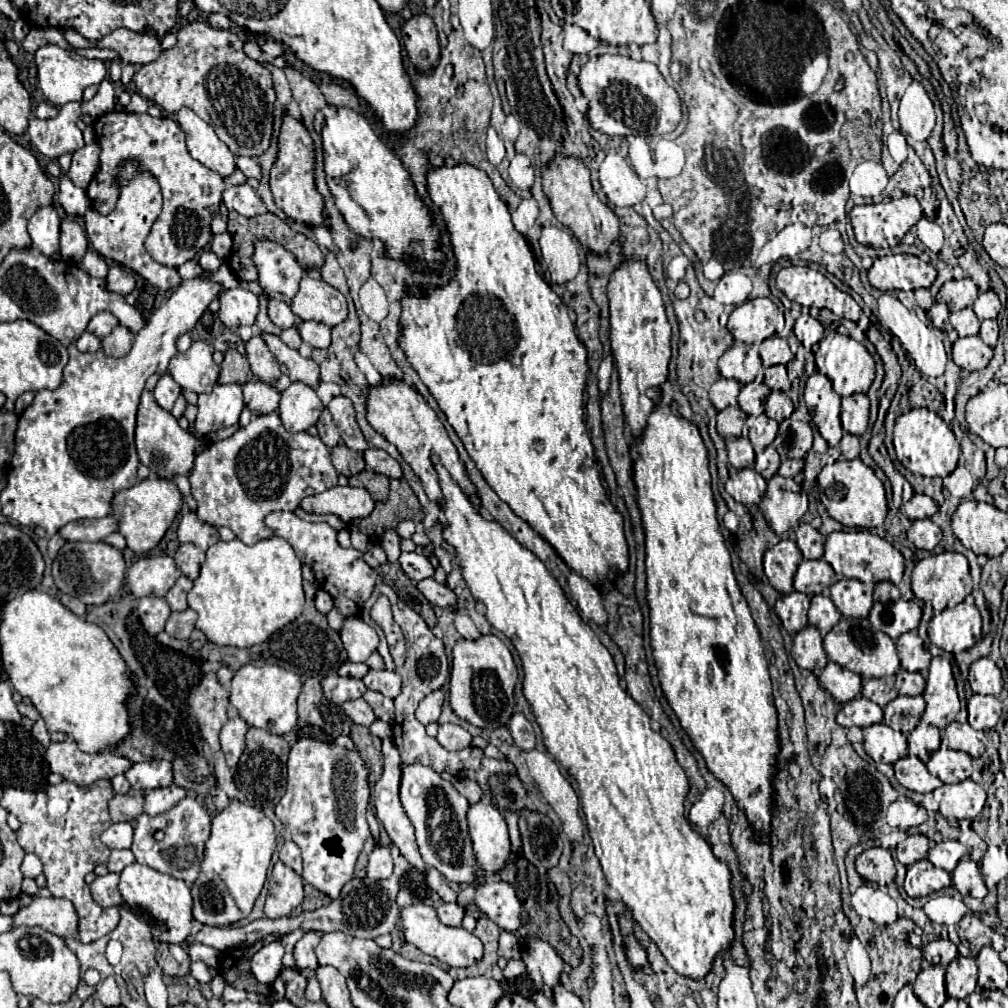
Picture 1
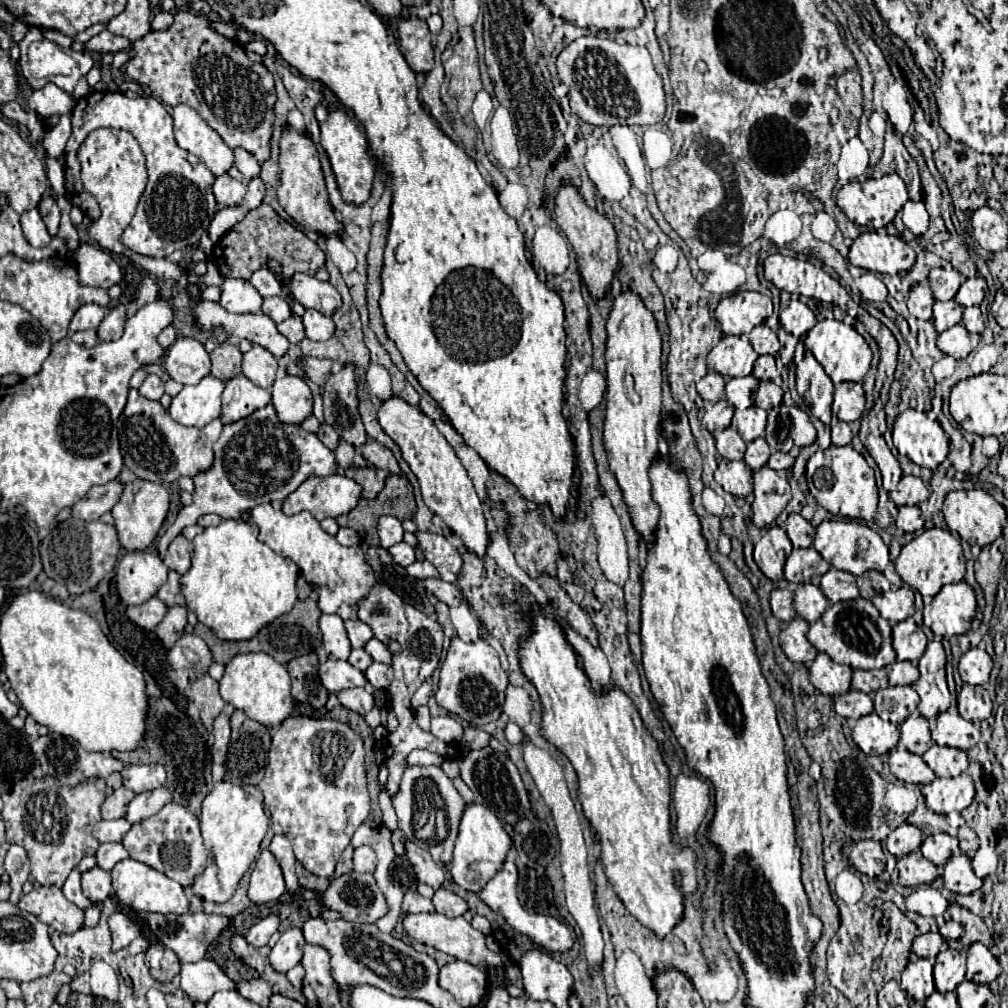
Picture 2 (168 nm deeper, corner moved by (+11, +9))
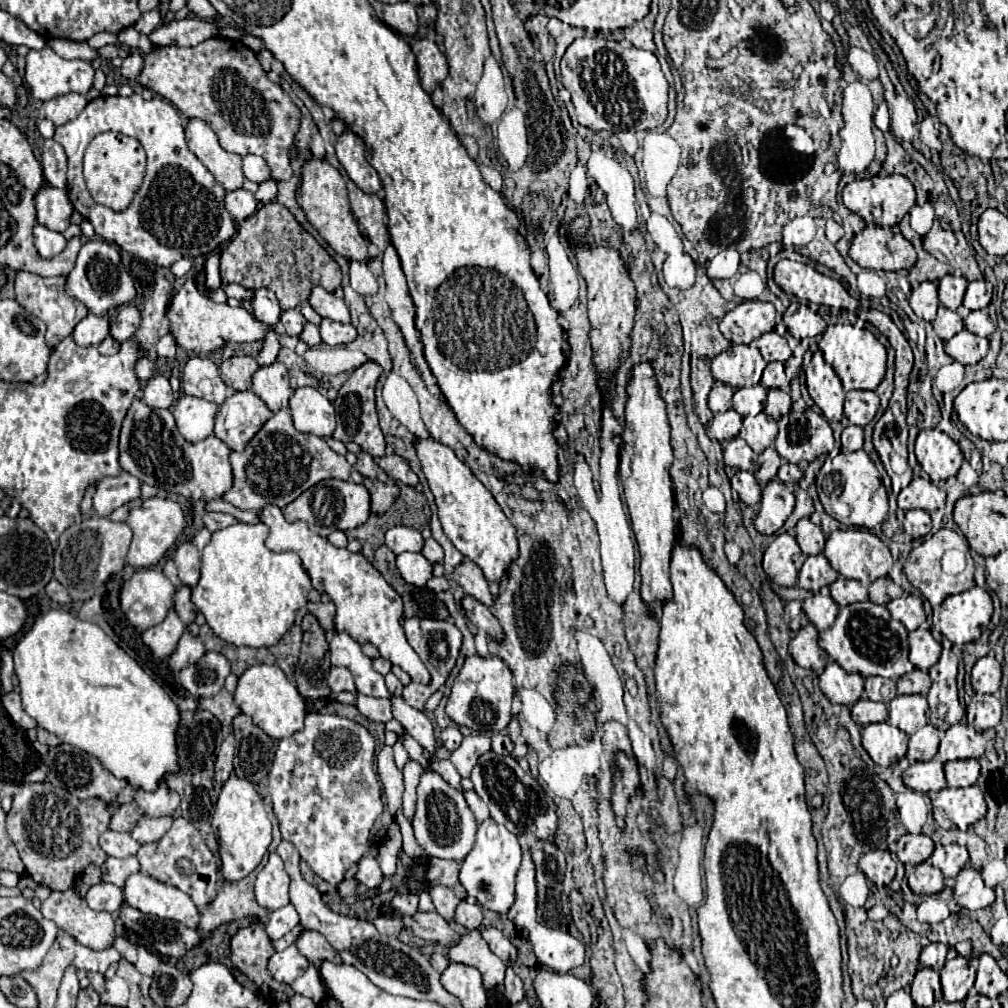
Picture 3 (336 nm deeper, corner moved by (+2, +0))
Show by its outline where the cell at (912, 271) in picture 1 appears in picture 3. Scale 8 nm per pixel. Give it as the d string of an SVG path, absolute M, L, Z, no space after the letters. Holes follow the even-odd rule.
M868 224L854 234L850 258L870 270L908 270L914 266L914 246L898 232Z

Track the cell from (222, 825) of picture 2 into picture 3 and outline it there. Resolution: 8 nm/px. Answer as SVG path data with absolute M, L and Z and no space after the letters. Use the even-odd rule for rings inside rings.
M232 774L228 778L228 782L222 786L222 792L216 802L212 830L216 832L216 838L220 844L222 876L226 880L230 880L230 882L240 880L240 878L248 876L260 864L260 860L264 858L264 854L272 842L272 824L266 816L264 802L252 782L238 778L236 774Z

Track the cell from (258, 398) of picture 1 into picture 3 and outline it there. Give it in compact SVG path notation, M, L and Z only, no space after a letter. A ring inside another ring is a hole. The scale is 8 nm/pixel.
M252 390L234 392L216 412L214 436L230 450L242 452L270 416L272 410Z

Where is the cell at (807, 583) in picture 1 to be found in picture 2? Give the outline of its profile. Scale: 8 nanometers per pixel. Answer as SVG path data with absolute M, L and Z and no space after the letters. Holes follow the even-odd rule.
M793 549L785 563L785 579L789 583L809 583L813 577L825 575L829 571L829 563L821 559L821 555L813 549Z

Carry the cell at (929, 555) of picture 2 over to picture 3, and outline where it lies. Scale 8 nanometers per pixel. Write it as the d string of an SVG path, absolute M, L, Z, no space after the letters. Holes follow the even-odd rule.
M940 528L910 552L908 560L904 562L904 574L908 582L918 588L932 606L942 604L948 596L960 594L974 586L974 560L970 556L968 541L950 528ZM955 566L963 566L964 570L956 570Z

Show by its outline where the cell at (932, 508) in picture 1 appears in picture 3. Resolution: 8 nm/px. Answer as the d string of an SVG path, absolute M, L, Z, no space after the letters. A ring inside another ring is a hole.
M914 476L914 480L898 494L898 506L902 510L920 508L926 512L934 512L938 508L944 508L944 502L946 492L922 476Z

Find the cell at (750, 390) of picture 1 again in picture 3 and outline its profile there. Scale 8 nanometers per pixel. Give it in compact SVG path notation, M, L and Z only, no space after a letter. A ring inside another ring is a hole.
M756 384L756 386L750 386L750 388L738 388L734 392L734 410L740 414L740 416L756 416L764 410L764 404L766 404L766 388Z

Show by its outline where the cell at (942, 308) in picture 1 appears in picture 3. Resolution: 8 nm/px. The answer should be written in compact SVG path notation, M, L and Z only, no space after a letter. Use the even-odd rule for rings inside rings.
M924 280L914 290L908 298L914 314L926 322L934 322L936 310L940 306L938 299L938 285L930 280Z

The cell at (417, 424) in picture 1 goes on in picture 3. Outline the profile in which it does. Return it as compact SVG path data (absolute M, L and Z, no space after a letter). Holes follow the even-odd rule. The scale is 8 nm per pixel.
M416 440L416 452L422 462L422 472L430 484L430 490L436 498L438 518L442 522L444 534L450 542L472 560L484 574L488 582L500 584L510 564L518 558L518 538L516 528L506 518L490 490L472 474L472 470L456 458L456 454L436 440Z

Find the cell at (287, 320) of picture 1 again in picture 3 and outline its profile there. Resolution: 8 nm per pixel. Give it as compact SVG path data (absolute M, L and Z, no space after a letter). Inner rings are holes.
M298 308L282 312L280 322L284 324L284 330L286 330L288 336L300 336L302 330L304 330L304 324L306 324L306 320L304 320L304 316L300 314Z

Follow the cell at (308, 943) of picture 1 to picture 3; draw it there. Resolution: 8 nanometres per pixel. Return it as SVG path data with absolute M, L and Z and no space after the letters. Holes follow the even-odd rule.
M296 944L288 946L282 952L274 952L268 960L268 972L272 974L274 980L282 984L292 984L298 976L304 974L308 968L308 960L298 952Z

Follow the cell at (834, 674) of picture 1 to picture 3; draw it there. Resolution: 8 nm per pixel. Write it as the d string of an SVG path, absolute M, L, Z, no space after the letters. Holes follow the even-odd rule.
M830 662L820 676L820 688L832 704L854 704L864 692L864 678L860 674L848 674L836 662Z

